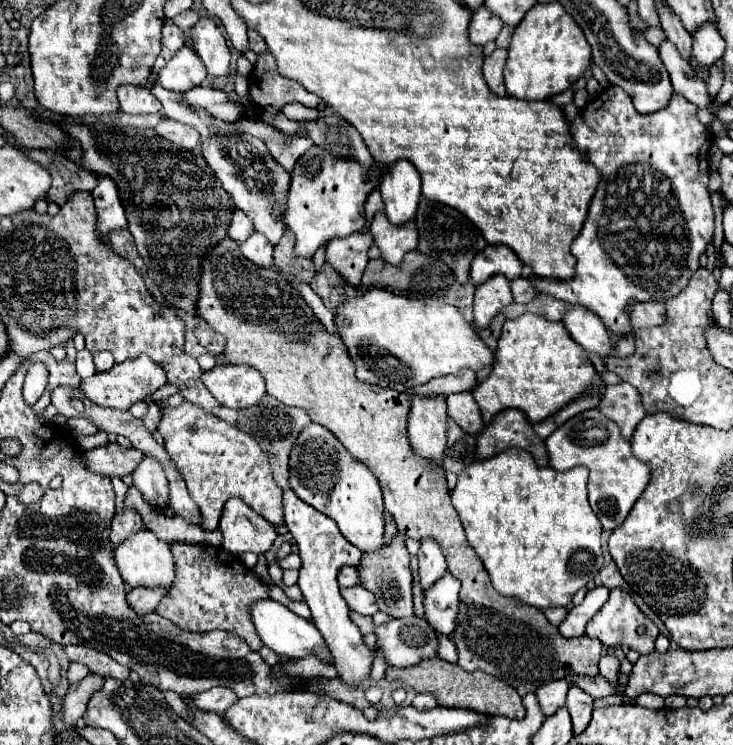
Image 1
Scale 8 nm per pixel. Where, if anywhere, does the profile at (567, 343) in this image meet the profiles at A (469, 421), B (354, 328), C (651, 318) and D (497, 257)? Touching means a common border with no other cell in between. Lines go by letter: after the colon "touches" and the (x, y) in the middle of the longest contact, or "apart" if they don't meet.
A: touches (478, 406)
B: touches (494, 359)
C: apart
D: apart

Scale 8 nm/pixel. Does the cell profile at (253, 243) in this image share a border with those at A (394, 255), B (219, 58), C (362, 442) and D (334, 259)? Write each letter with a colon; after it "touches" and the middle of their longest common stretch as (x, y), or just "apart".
A: apart
B: apart
C: touches (251, 260)
D: apart

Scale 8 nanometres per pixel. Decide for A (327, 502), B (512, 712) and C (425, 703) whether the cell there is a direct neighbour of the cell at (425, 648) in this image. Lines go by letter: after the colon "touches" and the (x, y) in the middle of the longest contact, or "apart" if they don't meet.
A: apart
B: touches (413, 664)
C: apart

